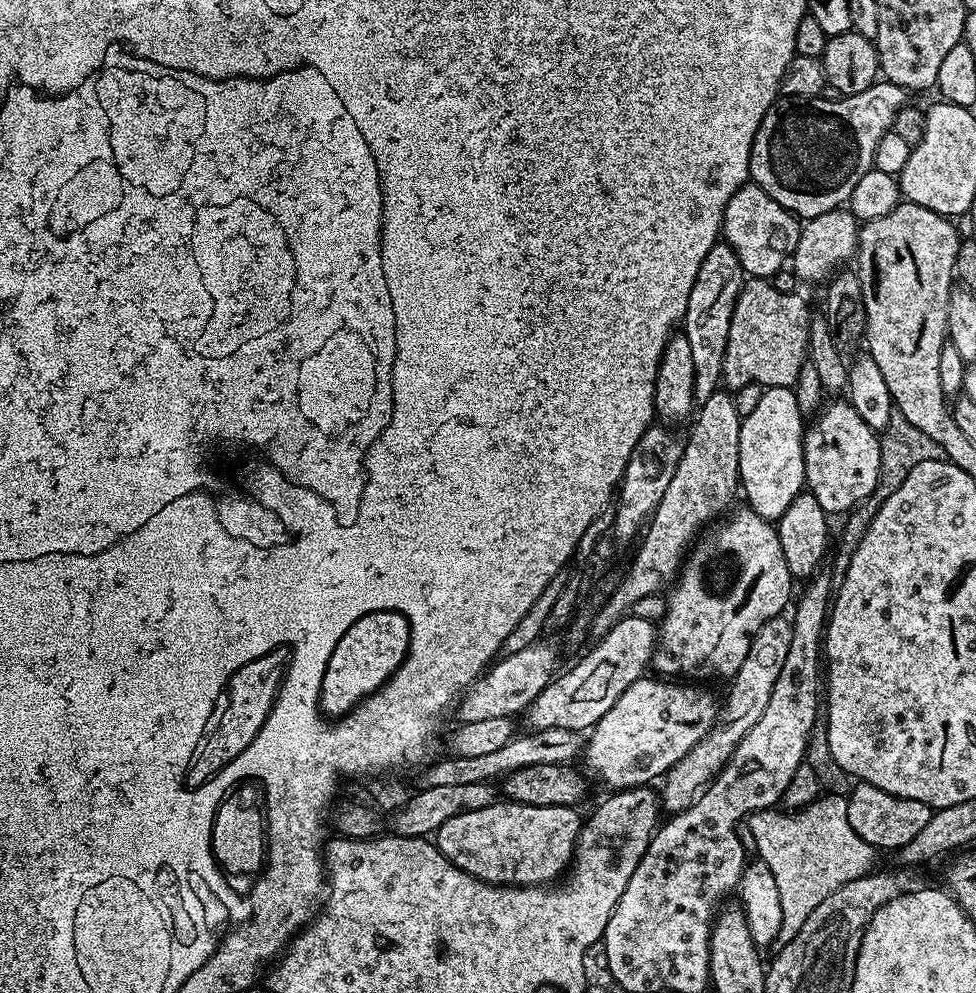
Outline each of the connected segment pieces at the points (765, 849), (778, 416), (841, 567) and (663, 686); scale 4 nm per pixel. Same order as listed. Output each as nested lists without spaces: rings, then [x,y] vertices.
[[[821,794],[803,808],[776,811],[780,810],[771,807],[752,813],[747,817],[746,828],[748,824],[748,832],[756,843],[755,855],[770,866],[778,885],[782,898],[782,930],[778,930],[776,944],[783,946],[795,938],[806,918],[810,918],[834,890],[873,871],[875,864],[872,863],[878,852],[866,838],[858,838],[854,826],[850,826],[845,797]]]
[[[765,388],[756,405],[740,422],[740,482],[747,507],[763,520],[777,521],[805,487],[805,417],[800,415],[792,388]]]
[[[894,406],[890,412],[890,422],[887,423],[884,431],[880,434],[878,482],[875,484],[875,489],[871,495],[867,496],[862,503],[857,504],[851,512],[847,513],[838,548],[836,550],[835,547],[830,558],[828,576],[830,578],[830,588],[834,594],[839,592],[842,583],[845,581],[845,574],[849,570],[850,562],[853,560],[853,554],[856,553],[859,542],[865,537],[865,532],[869,529],[870,522],[877,516],[877,512],[881,509],[882,503],[885,502],[886,498],[894,494],[895,490],[898,490],[898,486],[902,484],[906,475],[909,474],[914,466],[918,466],[921,462],[940,461],[944,459],[947,459],[947,456],[942,446],[939,446],[934,438],[927,437],[922,430],[907,422],[906,418],[902,417],[902,412]]]
[[[641,678],[626,687],[610,710],[590,729],[582,749],[587,775],[593,781],[601,780],[608,790],[638,788],[651,785],[654,782],[651,780],[659,781],[706,738],[716,722],[718,700],[704,689],[707,687],[669,682],[664,678],[648,679]]]

